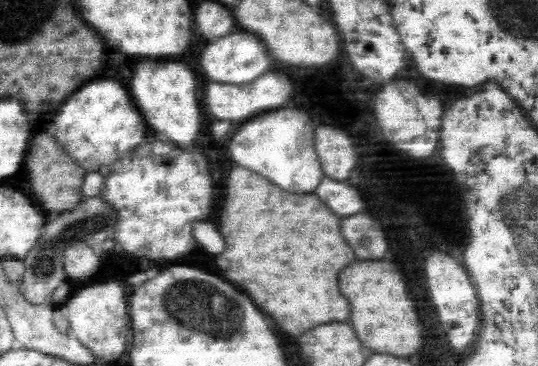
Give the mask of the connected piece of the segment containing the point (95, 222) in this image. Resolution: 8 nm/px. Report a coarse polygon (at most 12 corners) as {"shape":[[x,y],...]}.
{"shape":[[99,195],[51,215],[24,259],[18,290],[49,302],[64,277],[64,251],[99,248],[116,210]]}

